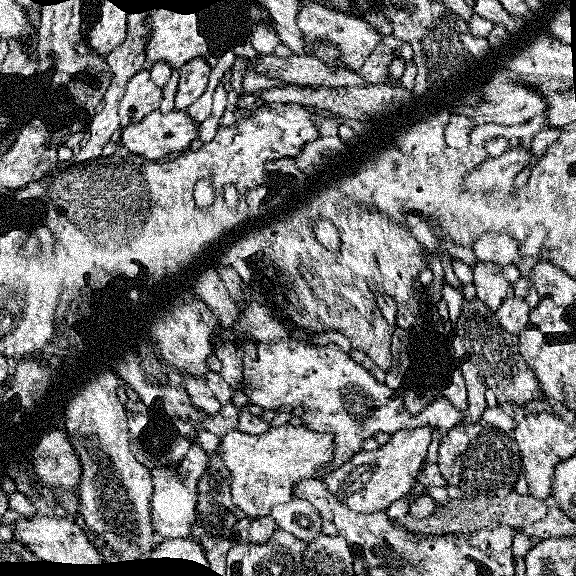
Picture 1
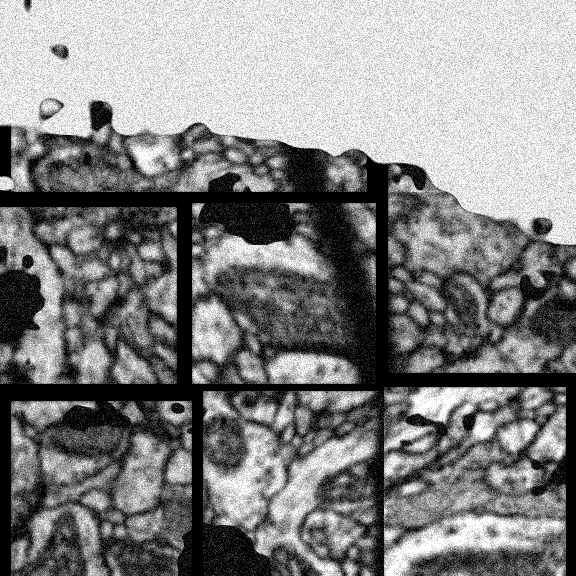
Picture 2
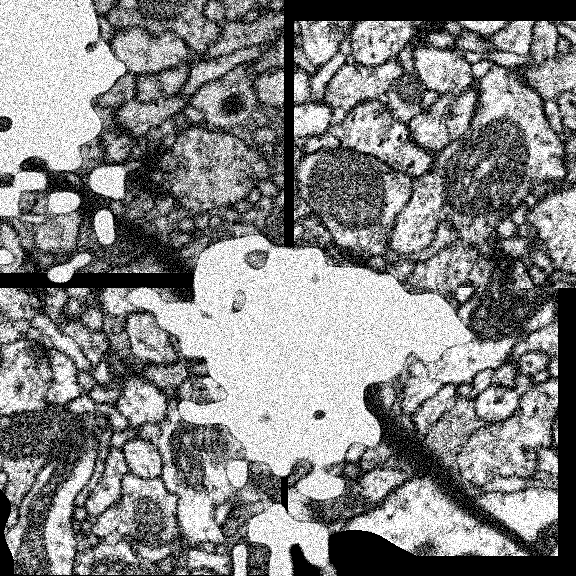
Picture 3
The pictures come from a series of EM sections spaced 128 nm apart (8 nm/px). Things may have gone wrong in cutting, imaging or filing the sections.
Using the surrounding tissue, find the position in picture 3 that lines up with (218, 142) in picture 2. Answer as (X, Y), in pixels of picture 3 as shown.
(199, 112)

